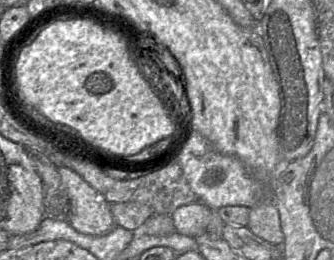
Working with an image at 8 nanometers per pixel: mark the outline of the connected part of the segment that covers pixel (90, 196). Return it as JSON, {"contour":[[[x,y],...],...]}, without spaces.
{"contour":[[[67,168],[58,169],[69,199],[69,224],[85,235],[108,234],[116,226],[111,204],[77,173]]]}

